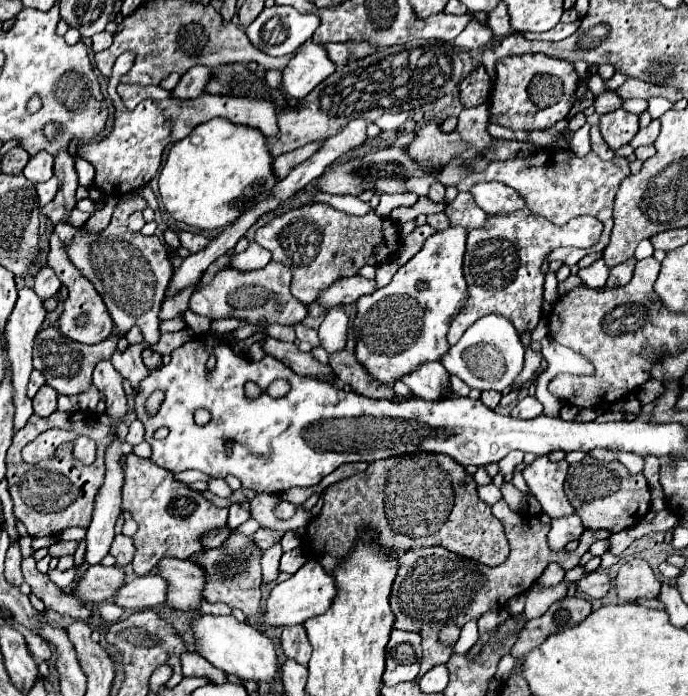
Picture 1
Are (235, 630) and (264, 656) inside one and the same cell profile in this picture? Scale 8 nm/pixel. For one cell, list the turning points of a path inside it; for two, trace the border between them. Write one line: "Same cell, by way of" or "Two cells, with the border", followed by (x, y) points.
Same cell, by way of (252, 647)

